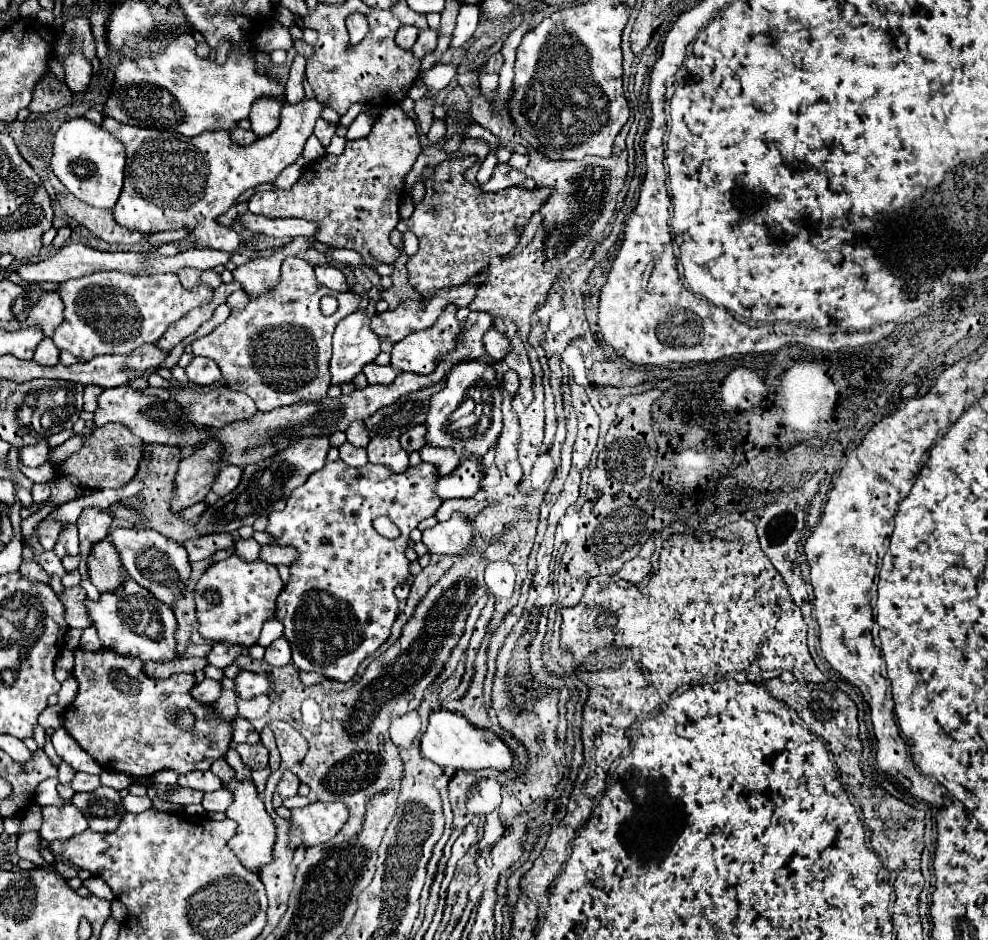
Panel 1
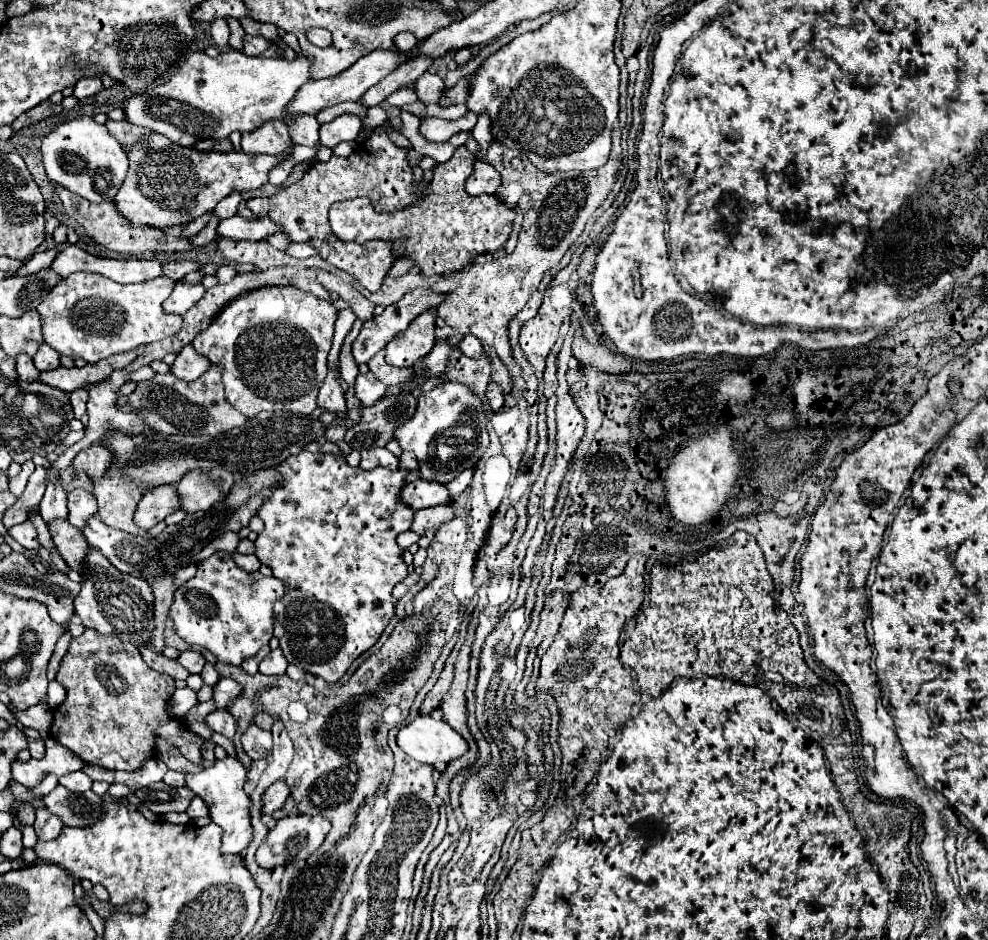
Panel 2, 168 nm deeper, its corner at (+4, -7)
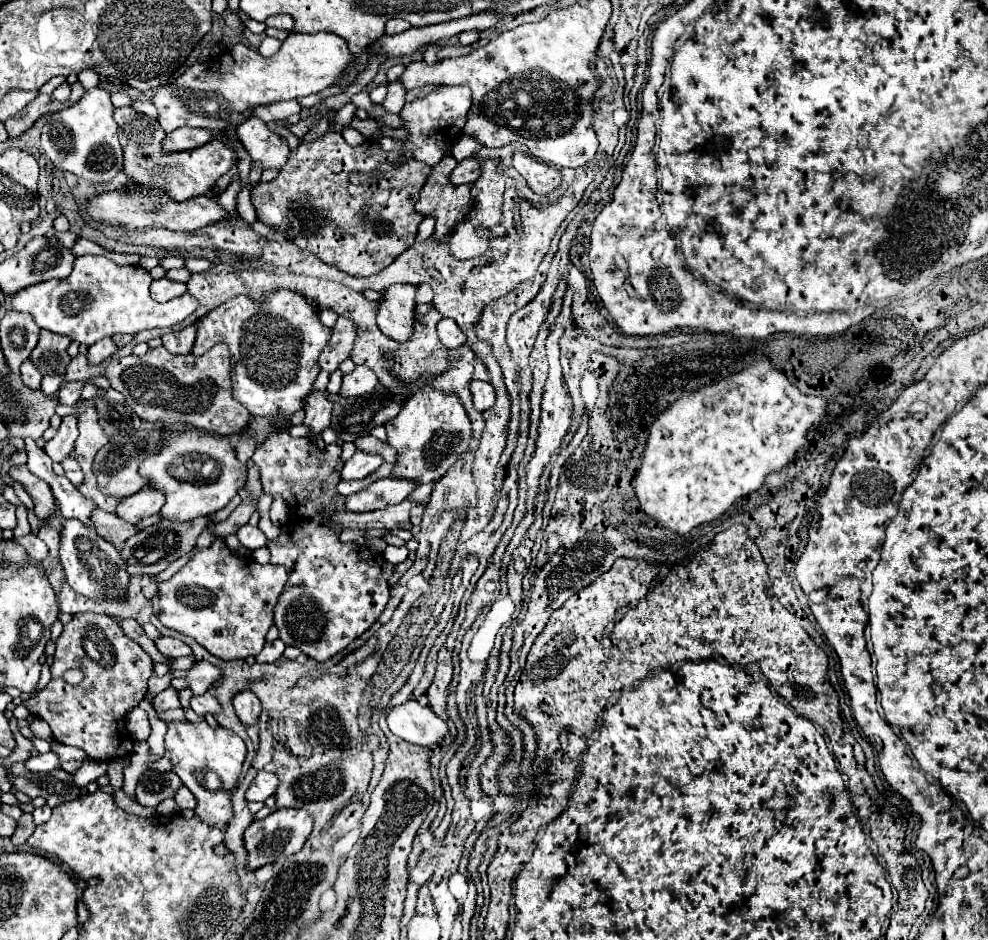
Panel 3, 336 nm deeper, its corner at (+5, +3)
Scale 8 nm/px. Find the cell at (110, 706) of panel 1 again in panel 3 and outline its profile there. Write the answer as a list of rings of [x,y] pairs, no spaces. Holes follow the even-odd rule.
[[[88,611],[76,613],[56,639],[50,671],[52,681],[24,701],[24,707],[50,725],[56,741],[82,749],[90,759],[110,761],[128,757],[132,753],[132,739],[126,731],[124,717],[144,699],[146,683],[154,675],[152,659],[144,649],[128,639],[112,617]],[[74,667],[80,667],[86,675],[78,687],[72,687],[62,679],[64,671]]]

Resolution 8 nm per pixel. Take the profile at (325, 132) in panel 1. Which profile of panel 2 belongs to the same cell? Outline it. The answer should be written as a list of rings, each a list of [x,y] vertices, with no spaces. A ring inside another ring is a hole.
[[[297,117],[295,121],[289,123],[289,133],[293,143],[307,145],[307,147],[317,147],[319,145],[319,123],[315,117]]]

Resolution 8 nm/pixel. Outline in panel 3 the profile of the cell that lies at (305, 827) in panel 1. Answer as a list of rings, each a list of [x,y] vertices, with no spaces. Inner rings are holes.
[[[278,809],[278,811],[270,813],[268,817],[254,821],[244,831],[244,847],[248,851],[246,869],[254,871],[266,863],[274,863],[274,857],[278,857],[278,855],[298,853],[310,833],[312,833],[312,817],[308,817],[308,813],[304,809]]]

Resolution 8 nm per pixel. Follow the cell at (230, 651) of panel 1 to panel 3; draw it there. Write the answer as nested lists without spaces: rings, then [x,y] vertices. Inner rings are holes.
[[[158,637],[154,643],[156,643],[156,649],[166,657],[188,657],[192,653],[188,651],[186,643],[174,637]]]

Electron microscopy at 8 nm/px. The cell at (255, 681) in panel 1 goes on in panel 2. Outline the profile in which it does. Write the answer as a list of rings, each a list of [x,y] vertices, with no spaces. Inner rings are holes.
[[[221,677],[219,683],[217,683],[213,689],[215,689],[213,701],[217,703],[219,709],[227,709],[229,703],[231,703],[233,699],[237,699],[237,697],[241,695],[241,691],[243,691],[243,687],[241,687],[237,681],[225,679],[225,677]]]

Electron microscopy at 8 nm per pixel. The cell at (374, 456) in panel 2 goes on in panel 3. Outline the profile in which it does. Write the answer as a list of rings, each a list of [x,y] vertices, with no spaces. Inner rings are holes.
[[[356,451],[342,467],[340,477],[342,481],[352,481],[352,479],[364,479],[366,475],[370,475],[372,471],[376,471],[382,465],[382,457],[380,455],[370,455],[364,451]]]

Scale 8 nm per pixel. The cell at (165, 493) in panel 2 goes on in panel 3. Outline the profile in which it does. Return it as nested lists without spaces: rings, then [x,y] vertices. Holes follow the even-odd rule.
[[[144,487],[138,493],[126,497],[116,507],[116,515],[128,523],[138,523],[146,517],[152,517],[164,505],[164,495],[160,491],[152,491],[152,487]]]

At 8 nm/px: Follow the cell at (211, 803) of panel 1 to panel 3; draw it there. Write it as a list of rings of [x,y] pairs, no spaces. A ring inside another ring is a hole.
[[[184,785],[176,791],[174,801],[176,801],[176,805],[178,805],[180,809],[194,809],[194,807],[196,807],[196,799],[194,799],[194,795],[192,795],[192,793],[188,791],[188,787],[184,787]]]

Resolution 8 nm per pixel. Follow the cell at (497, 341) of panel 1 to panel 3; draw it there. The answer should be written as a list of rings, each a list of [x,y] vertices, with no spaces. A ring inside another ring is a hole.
[[[440,319],[436,329],[438,329],[438,337],[442,345],[448,349],[456,349],[466,341],[464,333],[460,331],[460,327],[456,327],[456,323],[452,323],[452,319]]]

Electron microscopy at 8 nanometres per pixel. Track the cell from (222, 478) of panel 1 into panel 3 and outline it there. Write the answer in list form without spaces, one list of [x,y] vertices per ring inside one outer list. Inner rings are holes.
[[[176,423],[160,425],[160,451],[146,457],[138,471],[152,489],[164,493],[166,503],[160,509],[162,519],[190,521],[224,509],[232,497],[246,485],[246,465],[238,461],[230,437],[212,435],[204,429]]]

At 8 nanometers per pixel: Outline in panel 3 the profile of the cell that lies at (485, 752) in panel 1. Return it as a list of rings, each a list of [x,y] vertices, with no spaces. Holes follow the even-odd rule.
[[[406,701],[388,711],[388,727],[394,735],[408,743],[436,747],[442,745],[448,725],[430,707],[422,707],[418,701]]]

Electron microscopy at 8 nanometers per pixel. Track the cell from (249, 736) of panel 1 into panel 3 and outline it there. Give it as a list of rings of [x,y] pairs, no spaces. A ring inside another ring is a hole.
[[[206,691],[204,695],[194,695],[192,699],[190,699],[190,707],[198,713],[198,715],[206,715],[206,713],[218,713],[220,711],[220,703],[216,701],[216,697],[210,693],[210,691]]]

